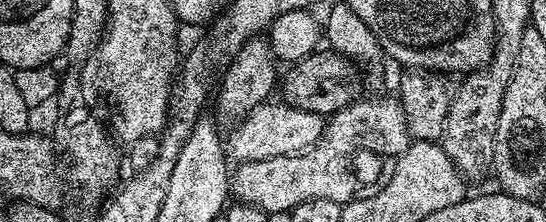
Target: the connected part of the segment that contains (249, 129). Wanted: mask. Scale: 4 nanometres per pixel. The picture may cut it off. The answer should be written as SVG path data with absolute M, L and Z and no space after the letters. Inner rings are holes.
M267 100L237 123L238 130L228 134L228 154L235 163L268 160L272 156L301 154L318 142L324 129L323 115L301 110L281 101Z

